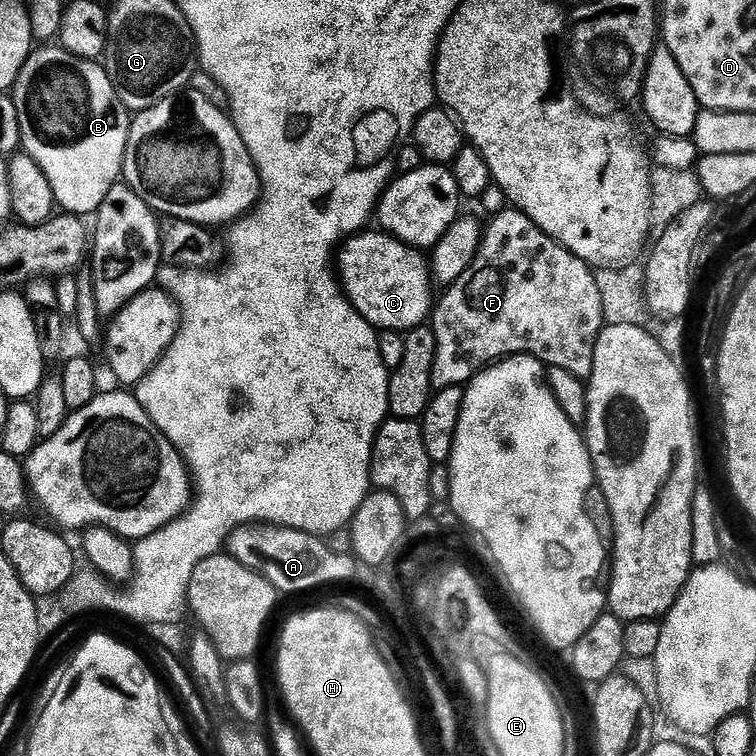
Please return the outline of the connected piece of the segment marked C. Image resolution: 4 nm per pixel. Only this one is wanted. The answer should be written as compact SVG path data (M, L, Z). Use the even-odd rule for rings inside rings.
M383 230L368 231L361 231L345 240L338 252L338 276L348 301L356 307L358 314L362 314L362 318L369 320L377 330L403 334L410 328L421 327L434 308L434 277L425 253Z

